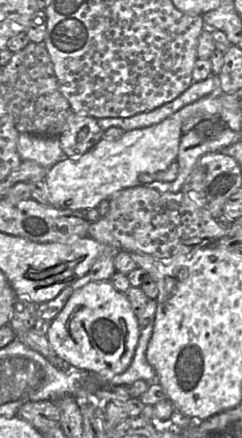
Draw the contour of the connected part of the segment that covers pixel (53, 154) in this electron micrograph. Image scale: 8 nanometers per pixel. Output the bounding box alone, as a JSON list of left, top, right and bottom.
[17,133,65,168]

